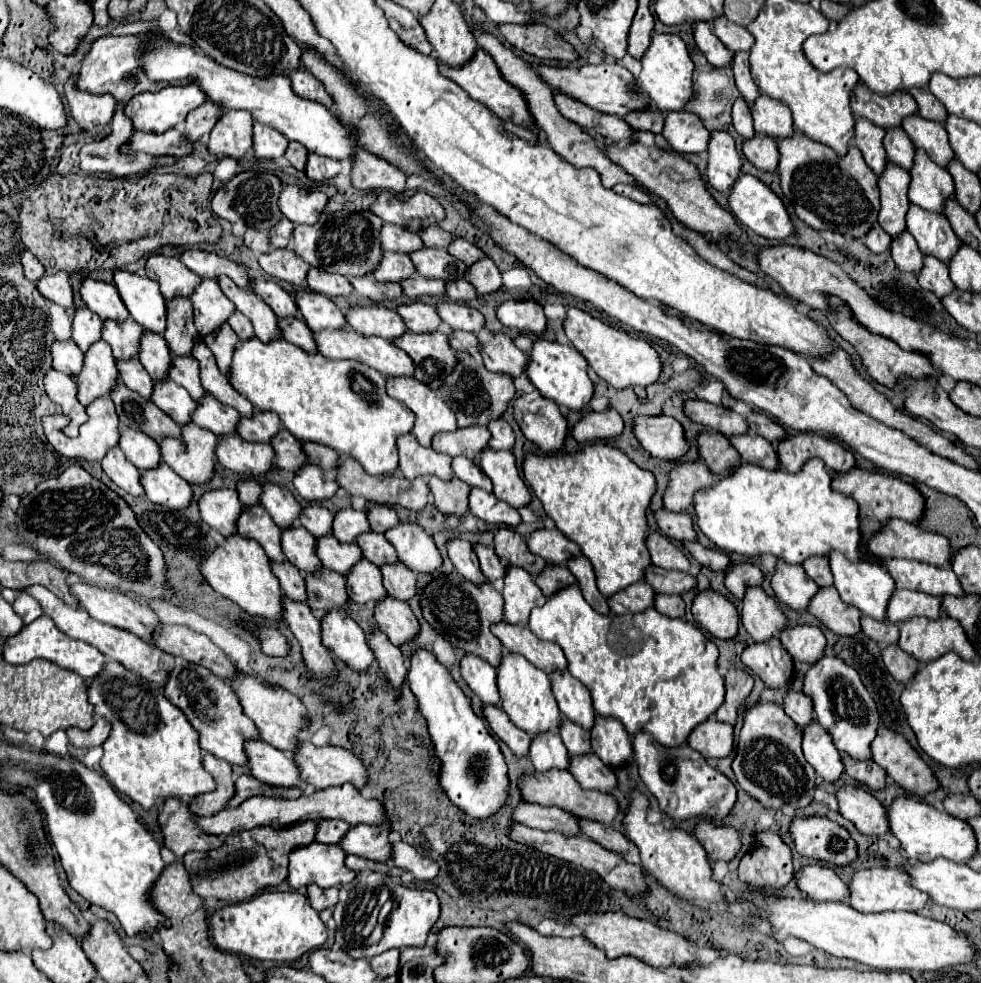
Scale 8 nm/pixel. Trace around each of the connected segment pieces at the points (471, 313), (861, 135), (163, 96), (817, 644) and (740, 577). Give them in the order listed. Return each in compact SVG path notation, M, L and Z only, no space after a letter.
M443 298L443 302L435 304L435 310L441 316L441 320L453 330L467 330L477 334L481 328L485 328L483 314L467 304L459 304Z
M857 118L855 120L855 146L863 152L869 168L879 176L887 164L887 154L883 148L885 130L875 126L871 120Z
M185 84L185 86L167 86L159 92L143 92L133 96L127 106L125 106L125 114L133 120L135 130L151 130L151 132L165 132L169 128L177 128L183 126L185 116L199 108L203 102L207 100L205 92L201 92L201 88L197 88L197 84Z
M793 624L781 632L781 644L787 648L787 652L803 662L803 664L815 664L825 650L825 636L817 626L809 624Z
M749 562L731 564L725 570L725 586L737 598L743 598L747 586L759 586L761 582L763 582L761 570L755 564L749 564Z

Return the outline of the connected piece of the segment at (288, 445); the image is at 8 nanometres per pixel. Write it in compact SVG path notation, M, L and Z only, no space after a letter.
M281 428L271 438L271 446L275 450L275 466L277 468L297 472L297 468L305 462L305 454L301 450L299 440L295 436L291 436L289 432L285 432L285 428Z

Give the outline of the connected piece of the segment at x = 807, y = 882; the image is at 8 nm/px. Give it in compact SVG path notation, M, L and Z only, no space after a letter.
M819 864L803 866L799 872L795 872L795 880L799 890L811 900L841 902L849 898L847 884L827 866L819 866Z

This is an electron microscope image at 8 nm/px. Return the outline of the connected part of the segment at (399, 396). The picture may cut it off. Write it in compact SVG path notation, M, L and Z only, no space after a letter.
M405 376L387 378L387 392L415 414L415 426L411 432L417 436L421 446L431 446L431 440L437 432L457 430L453 412L427 384Z

